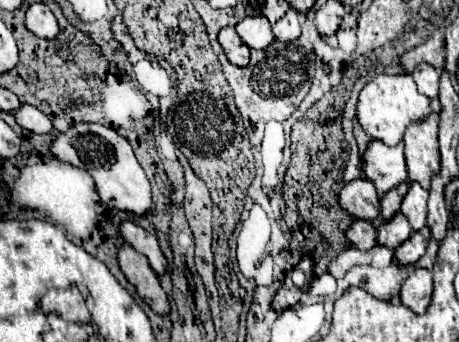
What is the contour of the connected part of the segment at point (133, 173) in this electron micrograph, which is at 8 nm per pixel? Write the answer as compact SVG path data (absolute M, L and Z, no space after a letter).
M74 124L68 132L60 134L52 142L52 154L64 162L88 170L90 176L96 180L100 200L108 208L132 212L136 216L144 216L152 208L150 180L138 164L128 140L116 134L112 128L102 124Z

